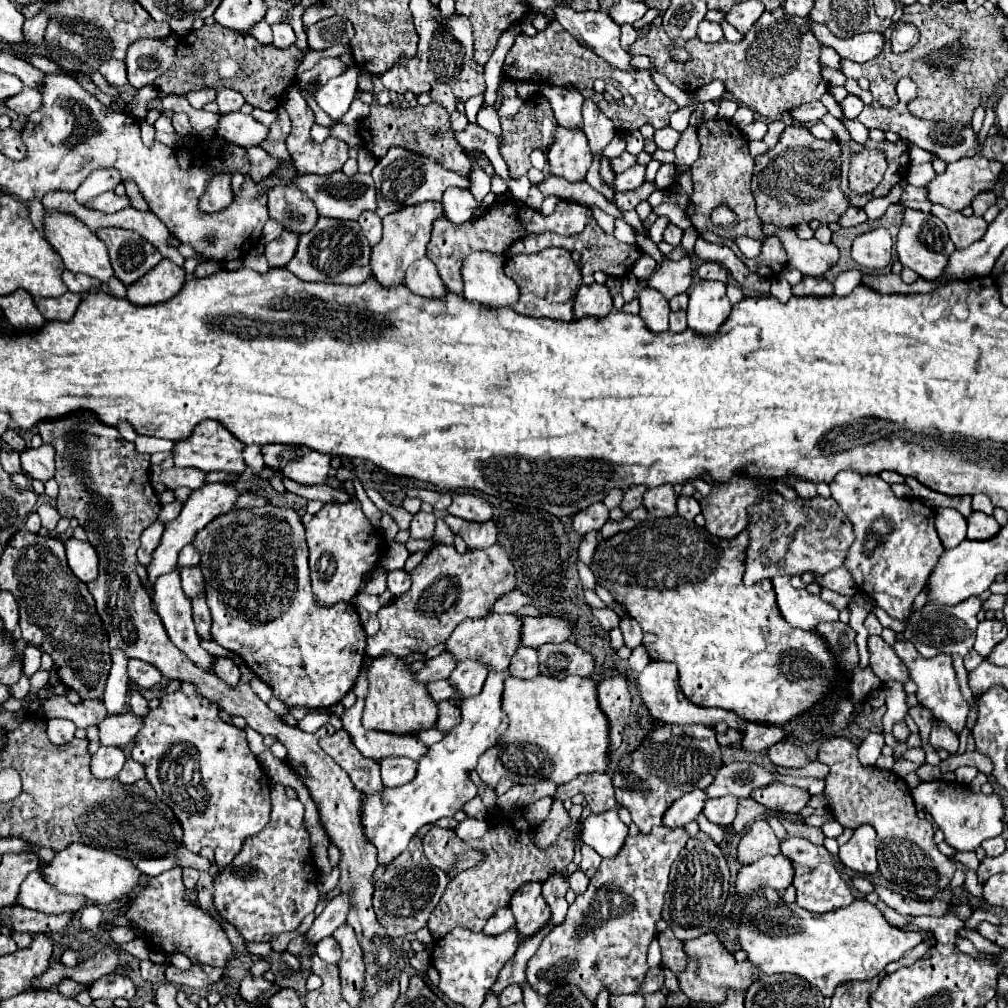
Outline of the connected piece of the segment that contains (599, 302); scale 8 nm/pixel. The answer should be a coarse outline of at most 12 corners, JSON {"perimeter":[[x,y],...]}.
{"perimeter":[[582,285],[574,319],[606,317],[612,297],[606,285]]}

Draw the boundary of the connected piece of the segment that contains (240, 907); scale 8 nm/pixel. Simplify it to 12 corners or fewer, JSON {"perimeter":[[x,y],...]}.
{"perimeter":[[272,785],[270,823],[214,879],[246,941],[318,905],[304,805]]}

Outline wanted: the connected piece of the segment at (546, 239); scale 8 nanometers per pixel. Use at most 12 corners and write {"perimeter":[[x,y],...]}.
{"perimeter":[[592,219],[578,237],[520,239],[512,255],[578,249],[582,275],[630,273],[640,249],[606,235]]}

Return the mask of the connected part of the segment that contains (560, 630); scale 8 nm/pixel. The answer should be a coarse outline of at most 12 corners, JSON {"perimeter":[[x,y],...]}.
{"perimeter":[[522,617],[522,645],[572,637],[572,619]]}

